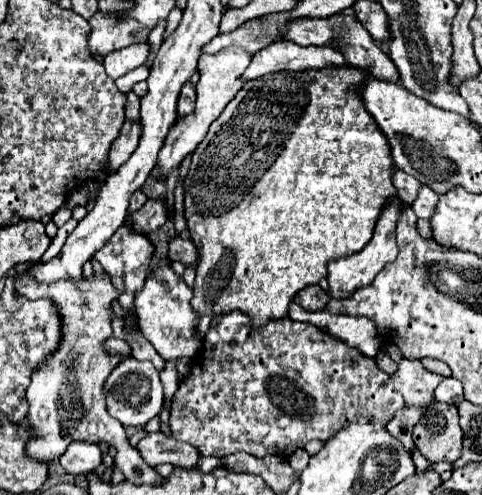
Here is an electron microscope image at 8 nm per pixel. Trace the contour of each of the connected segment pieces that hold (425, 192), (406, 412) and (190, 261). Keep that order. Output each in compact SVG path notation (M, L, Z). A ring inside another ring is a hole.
M421 184L421 190L419 190L419 196L415 198L415 202L411 204L413 212L419 216L419 218L431 218L435 206L437 206L437 194L427 186L427 184Z
M403 408L403 410L399 410L395 414L395 418L391 420L391 424L387 424L389 434L395 440L399 440L409 454L413 454L413 448L415 448L415 444L411 440L411 430L417 424L419 416L421 416L421 410L419 408Z
M173 236L169 238L169 256L171 260L181 260L185 266L195 266L197 248L191 240L185 240L183 236Z

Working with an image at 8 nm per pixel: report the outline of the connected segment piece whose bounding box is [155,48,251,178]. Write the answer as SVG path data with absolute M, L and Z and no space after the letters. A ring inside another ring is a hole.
M225 48L223 52L219 52L215 56L203 54L199 58L201 78L199 78L199 82L195 86L197 88L197 104L195 104L195 110L189 116L179 118L171 126L171 130L169 130L169 134L165 138L165 144L163 144L161 152L159 152L157 164L155 164L155 170L159 174L159 178L169 176L181 164L181 160L189 152L193 152L199 142L203 142L203 136L207 134L207 128L211 126L215 116L219 116L219 112L223 112L227 102L243 88L243 82L239 80L239 76L245 72L249 62L251 62L251 54L247 54L243 48Z

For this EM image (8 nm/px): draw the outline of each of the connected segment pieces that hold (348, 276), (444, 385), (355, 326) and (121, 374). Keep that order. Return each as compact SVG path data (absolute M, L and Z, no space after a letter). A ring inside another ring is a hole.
M391 198L387 200L387 204L383 206L381 210L381 216L377 220L377 226L375 226L375 232L373 232L373 238L369 240L369 244L353 254L353 256L347 256L347 258L341 258L341 260L331 260L327 270L327 280L329 280L329 286L331 286L331 296L333 298L349 298L355 290L363 288L363 286L369 286L375 276L391 262L395 260L397 256L397 244L395 244L395 224L399 220L399 212L403 212L403 200L397 200L397 198Z
M445 378L437 390L435 390L435 400L437 402L445 402L445 404L455 404L459 406L465 398L463 398L463 384L455 378Z
M291 302L287 316L291 316L293 320L311 322L311 324L327 330L331 336L337 336L339 340L343 340L347 344L353 344L355 348L359 348L363 354L369 354L369 356L375 356L377 348L381 344L381 338L379 338L379 334L375 330L373 322L367 320L367 318L333 316L333 314L327 314L325 310L307 312L295 302Z
M125 358L113 368L107 384L103 386L103 396L107 402L107 412L123 426L145 426L163 408L163 384L159 380L159 372L151 362L141 362L135 358Z

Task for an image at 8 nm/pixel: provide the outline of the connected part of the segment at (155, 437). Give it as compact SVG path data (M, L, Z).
M163 432L147 434L137 444L137 450L149 466L173 464L181 468L195 468L197 458L199 458L197 448L191 448L191 444L183 444L175 438L169 438Z

